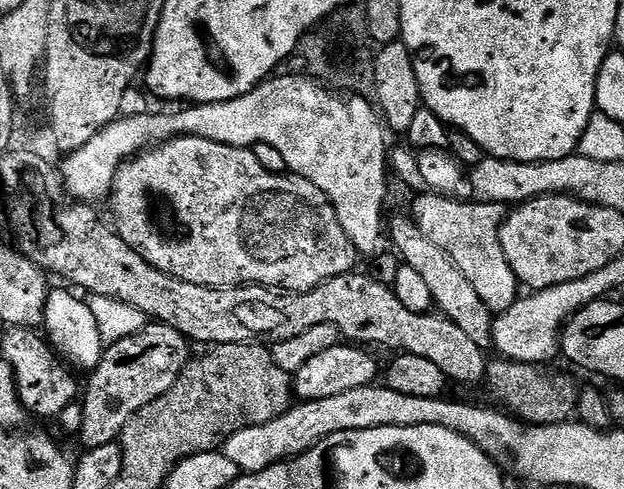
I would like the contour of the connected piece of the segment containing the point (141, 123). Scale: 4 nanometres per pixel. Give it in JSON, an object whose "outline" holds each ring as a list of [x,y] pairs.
{"outline":[[[279,74],[264,80],[249,94],[238,96],[229,102],[193,104],[180,108],[183,108],[180,112],[171,112],[168,116],[163,112],[155,112],[152,116],[124,115],[105,126],[105,130],[101,130],[93,138],[89,138],[89,142],[85,142],[85,146],[81,146],[76,152],[66,153],[64,160],[67,161],[61,164],[61,171],[68,197],[75,202],[106,201],[115,186],[116,174],[128,160],[162,141],[174,140],[176,136],[209,138],[209,142],[221,142],[225,146],[238,148],[254,149],[256,144],[264,144],[281,150],[288,169],[294,175],[313,182],[317,190],[324,192],[341,222],[341,230],[345,230],[356,253],[375,254],[380,251],[379,239],[382,236],[384,239],[385,236],[383,199],[387,196],[389,147],[387,148],[387,140],[383,137],[385,125],[376,105],[368,97],[336,92],[305,76]]]}

